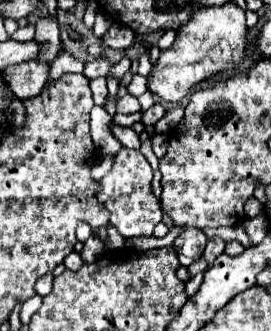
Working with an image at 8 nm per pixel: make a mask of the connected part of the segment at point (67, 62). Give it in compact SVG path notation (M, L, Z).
M61 50L57 60L51 64L51 76L45 84L45 88L49 88L51 84L55 84L63 74L69 74L69 72L83 72L85 70L85 64L79 62L79 60L73 60L73 56L69 56L69 52Z

